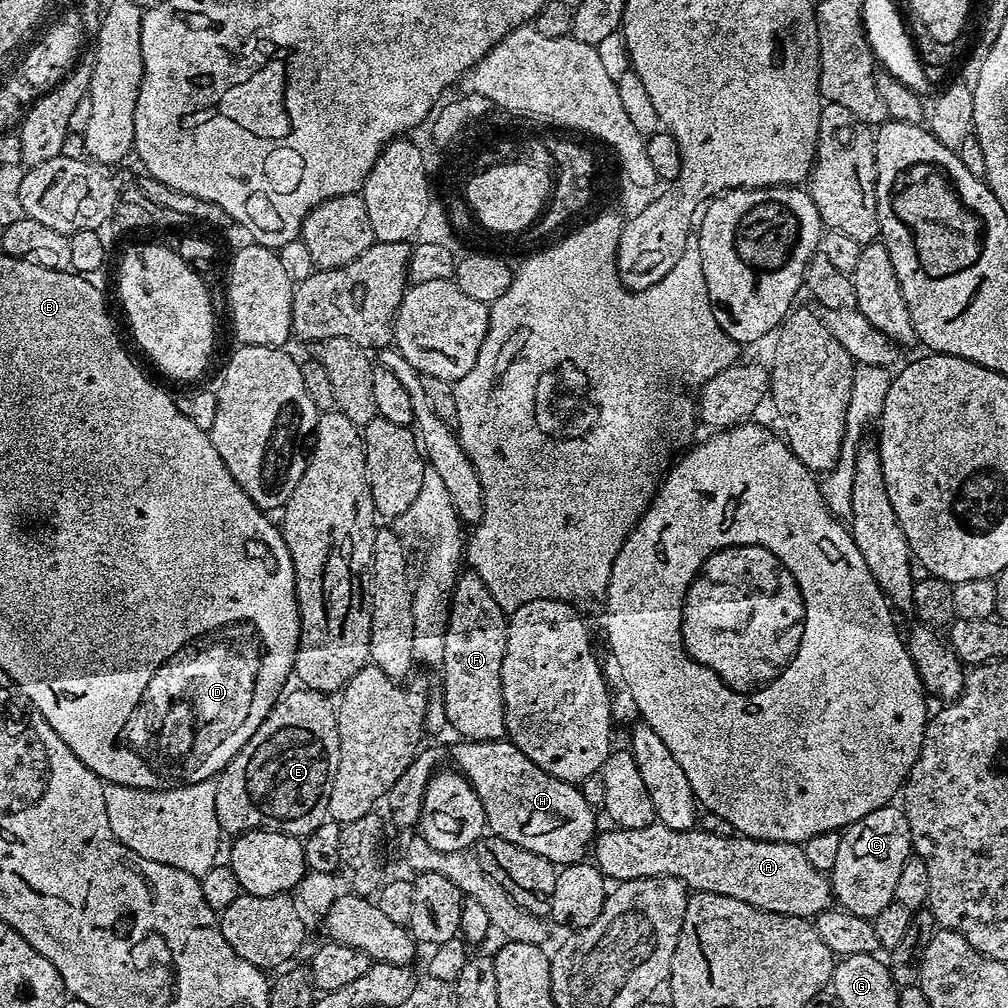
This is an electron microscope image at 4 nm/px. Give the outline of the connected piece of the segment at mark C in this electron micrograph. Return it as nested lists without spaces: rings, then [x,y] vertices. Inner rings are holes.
[[[885,806],[858,818],[843,829],[838,842],[838,859],[830,873],[835,903],[845,912],[869,918],[894,901],[894,885],[908,856],[913,855],[912,835],[903,807]]]

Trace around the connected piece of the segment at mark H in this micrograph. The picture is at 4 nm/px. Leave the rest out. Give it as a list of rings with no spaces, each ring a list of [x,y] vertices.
[[[466,740],[452,748],[452,760],[468,777],[484,807],[491,835],[514,842],[530,854],[538,854],[557,866],[579,864],[589,855],[598,835],[597,813],[586,802],[579,787],[546,774],[518,746],[503,740]]]

